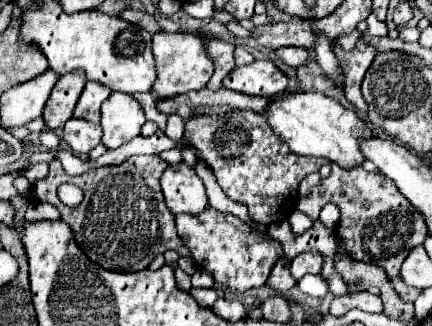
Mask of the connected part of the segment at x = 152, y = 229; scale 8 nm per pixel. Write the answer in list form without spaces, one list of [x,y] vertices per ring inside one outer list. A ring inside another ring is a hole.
[[[139,155],[117,167],[99,167],[71,177],[63,171],[59,161],[51,161],[49,177],[45,177],[45,181],[37,181],[33,187],[33,197],[39,201],[49,201],[59,209],[61,219],[71,225],[77,245],[91,261],[109,271],[143,271],[159,253],[167,249],[175,249],[183,257],[191,257],[189,249],[177,235],[175,215],[169,213],[159,187],[165,165],[167,163],[161,161],[159,155]],[[65,181],[81,187],[85,193],[85,199],[77,209],[63,205],[57,197],[57,187]]]

